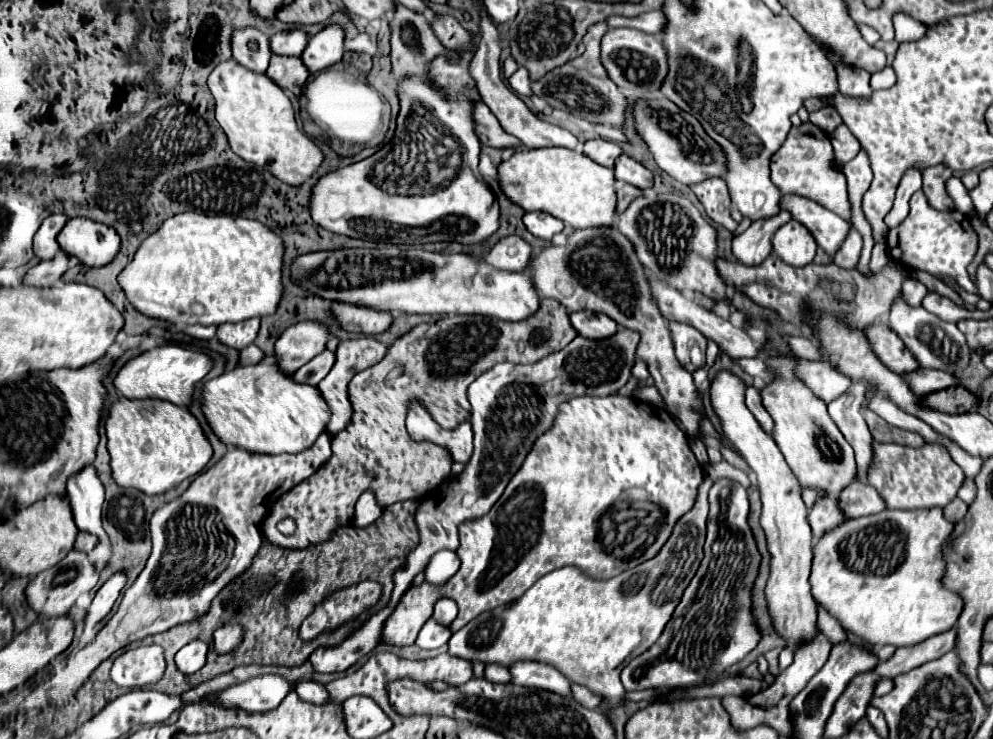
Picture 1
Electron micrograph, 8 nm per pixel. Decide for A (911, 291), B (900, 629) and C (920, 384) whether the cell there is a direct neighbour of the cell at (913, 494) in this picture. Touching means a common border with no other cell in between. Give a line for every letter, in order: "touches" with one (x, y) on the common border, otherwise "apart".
A: apart
B: touches (914, 509)
C: apart

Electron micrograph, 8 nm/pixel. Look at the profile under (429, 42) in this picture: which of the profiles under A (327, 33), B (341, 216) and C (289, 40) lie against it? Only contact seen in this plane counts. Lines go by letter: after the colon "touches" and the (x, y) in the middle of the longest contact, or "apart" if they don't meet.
A: apart
B: touches (428, 64)
C: apart

